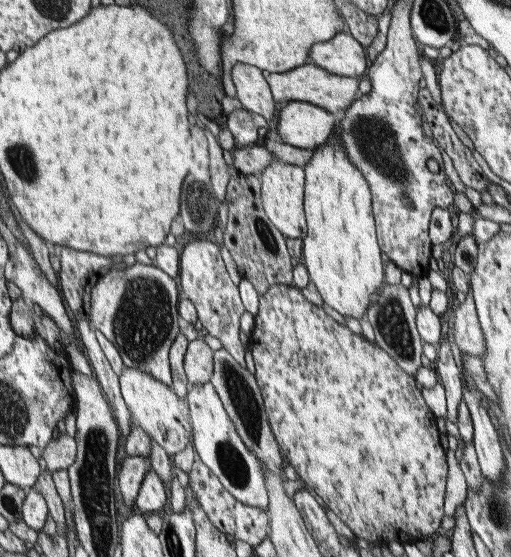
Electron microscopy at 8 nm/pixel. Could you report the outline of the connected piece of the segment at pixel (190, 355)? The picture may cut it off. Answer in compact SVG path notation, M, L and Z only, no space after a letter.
M197 337L187 343L183 371L189 385L209 383L209 377L213 373L213 351L203 343L203 337Z

